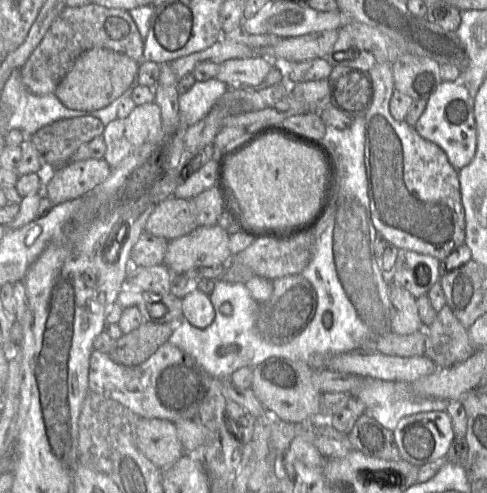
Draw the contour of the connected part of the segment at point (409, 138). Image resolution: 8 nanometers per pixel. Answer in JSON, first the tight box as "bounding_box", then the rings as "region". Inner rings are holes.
{"bounding_box":[364,63,465,261],"region":[[[377,63],[368,72],[373,97],[364,117],[364,164],[371,220],[377,233],[388,244],[442,261],[453,250],[465,244],[465,211],[461,202],[458,171],[452,167],[445,152],[438,145],[420,136],[405,120],[395,120],[391,115],[389,102],[395,90],[391,65]]]}

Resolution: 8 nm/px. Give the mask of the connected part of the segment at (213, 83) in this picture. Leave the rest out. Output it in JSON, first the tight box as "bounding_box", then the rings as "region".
{"bounding_box":[178,78,228,127],"region":[[[216,78],[196,81],[188,92],[178,97],[180,120],[188,127],[196,124],[209,113],[227,89],[228,86]]]}

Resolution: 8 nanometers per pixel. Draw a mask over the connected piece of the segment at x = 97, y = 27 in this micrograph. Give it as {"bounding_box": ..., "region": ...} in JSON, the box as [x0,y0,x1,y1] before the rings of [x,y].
{"bounding_box":[19,3,144,94],"region":[[[93,3],[65,7],[45,33],[42,41],[19,69],[21,81],[32,94],[55,93],[58,84],[71,70],[77,58],[92,48],[109,49],[142,62],[144,42],[129,11],[107,8]]]}

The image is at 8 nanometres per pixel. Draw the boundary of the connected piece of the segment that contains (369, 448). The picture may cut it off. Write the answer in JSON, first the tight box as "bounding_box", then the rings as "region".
{"bounding_box":[347,413,401,461],"region":[[[366,413],[356,419],[347,436],[352,449],[364,455],[392,461],[401,459],[393,432]]]}

